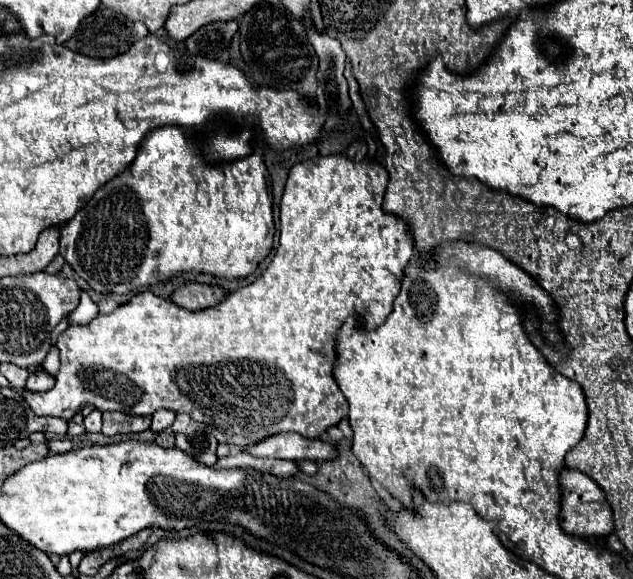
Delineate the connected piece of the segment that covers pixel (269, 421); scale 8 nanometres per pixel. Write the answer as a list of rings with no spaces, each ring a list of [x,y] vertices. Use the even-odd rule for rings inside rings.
[[[328,155],[328,157],[316,157],[312,161],[294,165],[290,169],[290,175],[288,175],[288,181],[284,187],[284,195],[282,195],[282,203],[280,203],[280,225],[284,225],[280,231],[280,247],[276,249],[272,263],[268,265],[268,269],[264,271],[264,275],[260,279],[256,279],[252,285],[246,285],[238,291],[228,293],[228,297],[222,303],[218,303],[210,309],[202,309],[202,311],[188,311],[164,297],[144,291],[144,293],[138,293],[136,297],[132,297],[122,307],[118,307],[116,311],[112,311],[108,315],[100,313],[88,325],[70,325],[58,337],[58,343],[56,343],[60,349],[60,363],[62,363],[60,371],[56,373],[56,385],[44,393],[24,389],[22,391],[24,401],[40,417],[42,415],[60,417],[66,421],[70,421],[82,409],[82,405],[94,405],[100,411],[120,411],[122,409],[128,415],[152,415],[160,407],[170,409],[174,413],[186,411],[194,421],[214,427],[216,429],[214,437],[218,439],[218,443],[236,445],[236,447],[250,447],[250,445],[258,443],[260,439],[264,439],[272,433],[280,433],[280,431],[296,431],[310,439],[320,437],[320,433],[324,433],[330,425],[336,425],[340,419],[344,419],[348,415],[348,401],[344,399],[344,393],[340,391],[340,387],[334,379],[338,329],[358,309],[368,309],[370,313],[374,313],[374,327],[382,325],[386,321],[386,317],[390,315],[392,303],[400,291],[402,269],[414,257],[414,235],[412,235],[408,223],[404,219],[398,219],[398,215],[384,213],[380,207],[388,181],[386,167],[376,159],[352,161],[352,159],[338,159],[338,155]],[[296,225],[308,225],[308,247],[306,247],[306,243],[302,243],[302,239],[300,239],[302,235]]]

